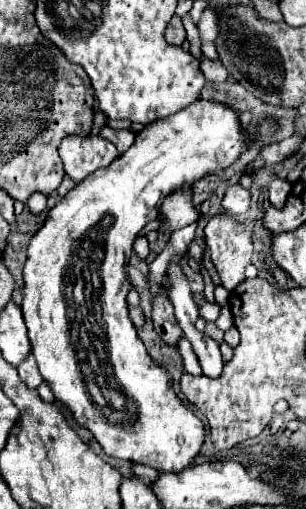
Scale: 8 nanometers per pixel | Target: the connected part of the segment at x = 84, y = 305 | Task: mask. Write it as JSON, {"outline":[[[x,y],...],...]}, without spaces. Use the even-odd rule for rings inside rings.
{"outline":[[[198,99],[190,107],[170,117],[144,125],[144,129],[136,133],[134,145],[124,151],[110,167],[94,171],[90,179],[78,183],[56,207],[48,211],[46,223],[30,239],[28,259],[22,271],[24,289],[20,307],[32,353],[44,381],[52,387],[56,399],[74,413],[78,425],[94,433],[96,441],[108,457],[148,465],[160,473],[180,473],[200,453],[206,435],[204,423],[178,399],[170,387],[168,371],[162,365],[154,365],[146,353],[144,343],[136,335],[134,323],[128,317],[126,293],[132,287],[128,281],[128,259],[132,255],[132,245],[138,231],[144,229],[146,223],[160,217],[158,203],[162,203],[170,191],[182,185],[192,185],[206,173],[230,167],[246,149],[248,139],[240,129],[238,113],[224,103]],[[84,373],[114,375],[114,395],[120,393],[122,397],[120,409],[116,411],[126,415],[124,421],[108,423],[86,389]]]}

